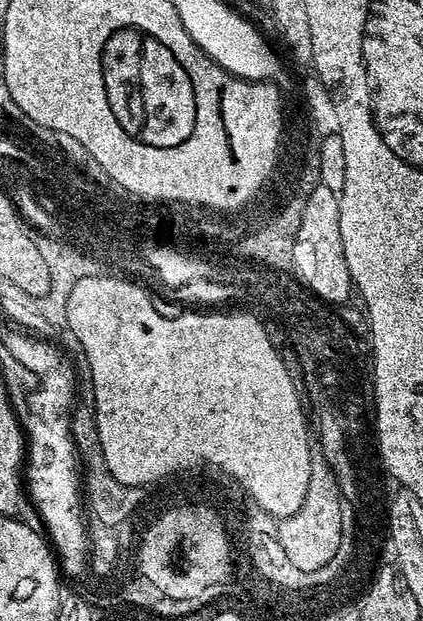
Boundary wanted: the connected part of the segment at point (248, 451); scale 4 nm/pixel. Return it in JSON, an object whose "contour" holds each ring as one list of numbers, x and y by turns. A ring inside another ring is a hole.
{"contour":[[83,278,66,300,68,332,85,352,85,361,89,364,89,377,93,380,93,409,97,412,95,422,99,443,106,457,106,466,111,475,124,485,151,485,171,473,178,472,184,461,195,461,208,457,210,461,227,463,230,475,242,484,242,487,254,497,263,511,273,517,283,518,295,515,303,504,303,495,307,495,307,483,311,475,311,459,307,446,307,434,301,430,306,417,302,413,293,413,293,388,285,385,283,373,277,373,277,357,269,357,269,341,263,340,261,331,255,331,253,323,233,323,233,317,195,317,189,325,187,317,181,317,179,323,166,323,157,317,143,295,135,291,133,285,120,283,102,283,99,278]]}

